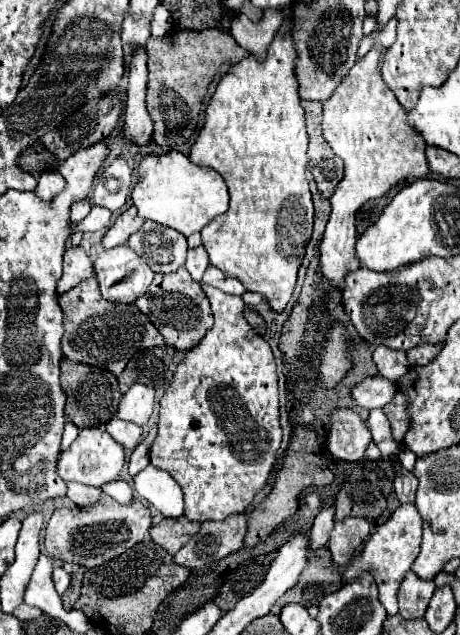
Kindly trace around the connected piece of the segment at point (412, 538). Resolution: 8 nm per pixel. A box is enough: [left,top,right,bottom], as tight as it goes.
[341,504,421,616]

